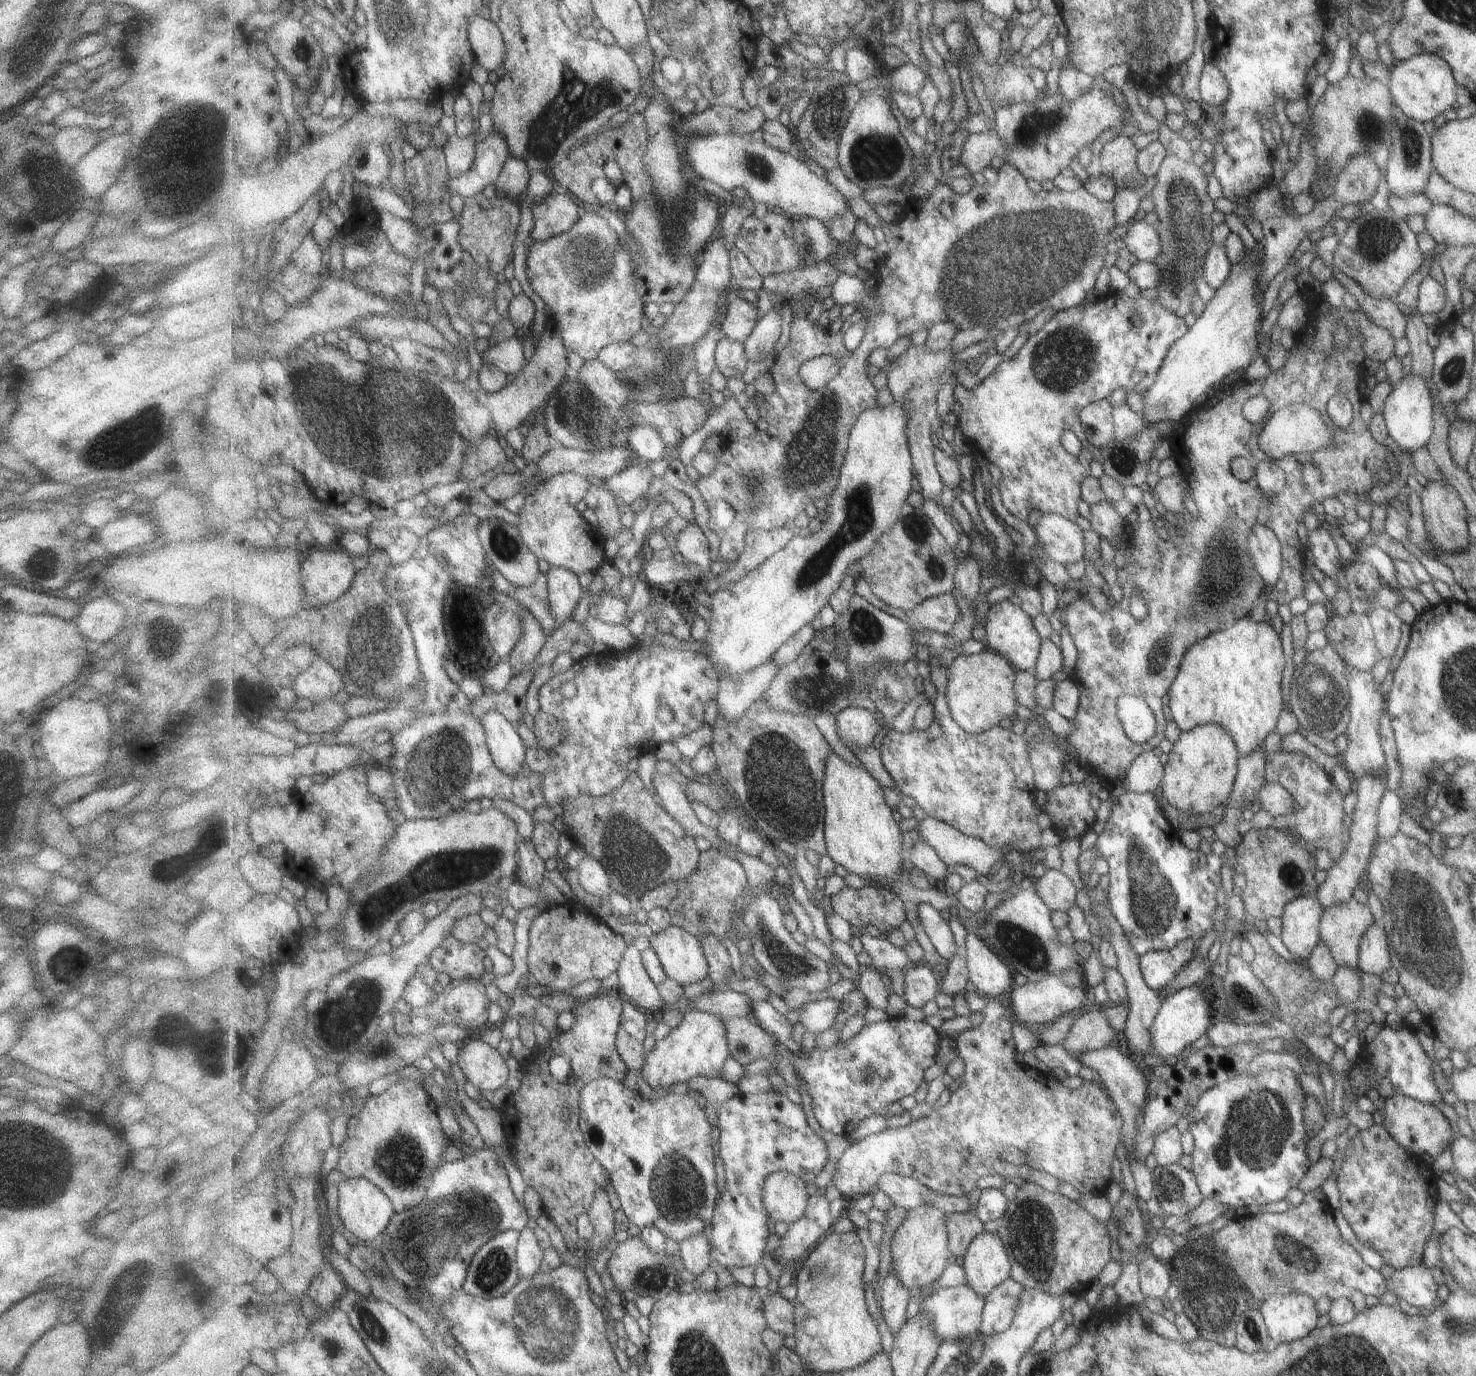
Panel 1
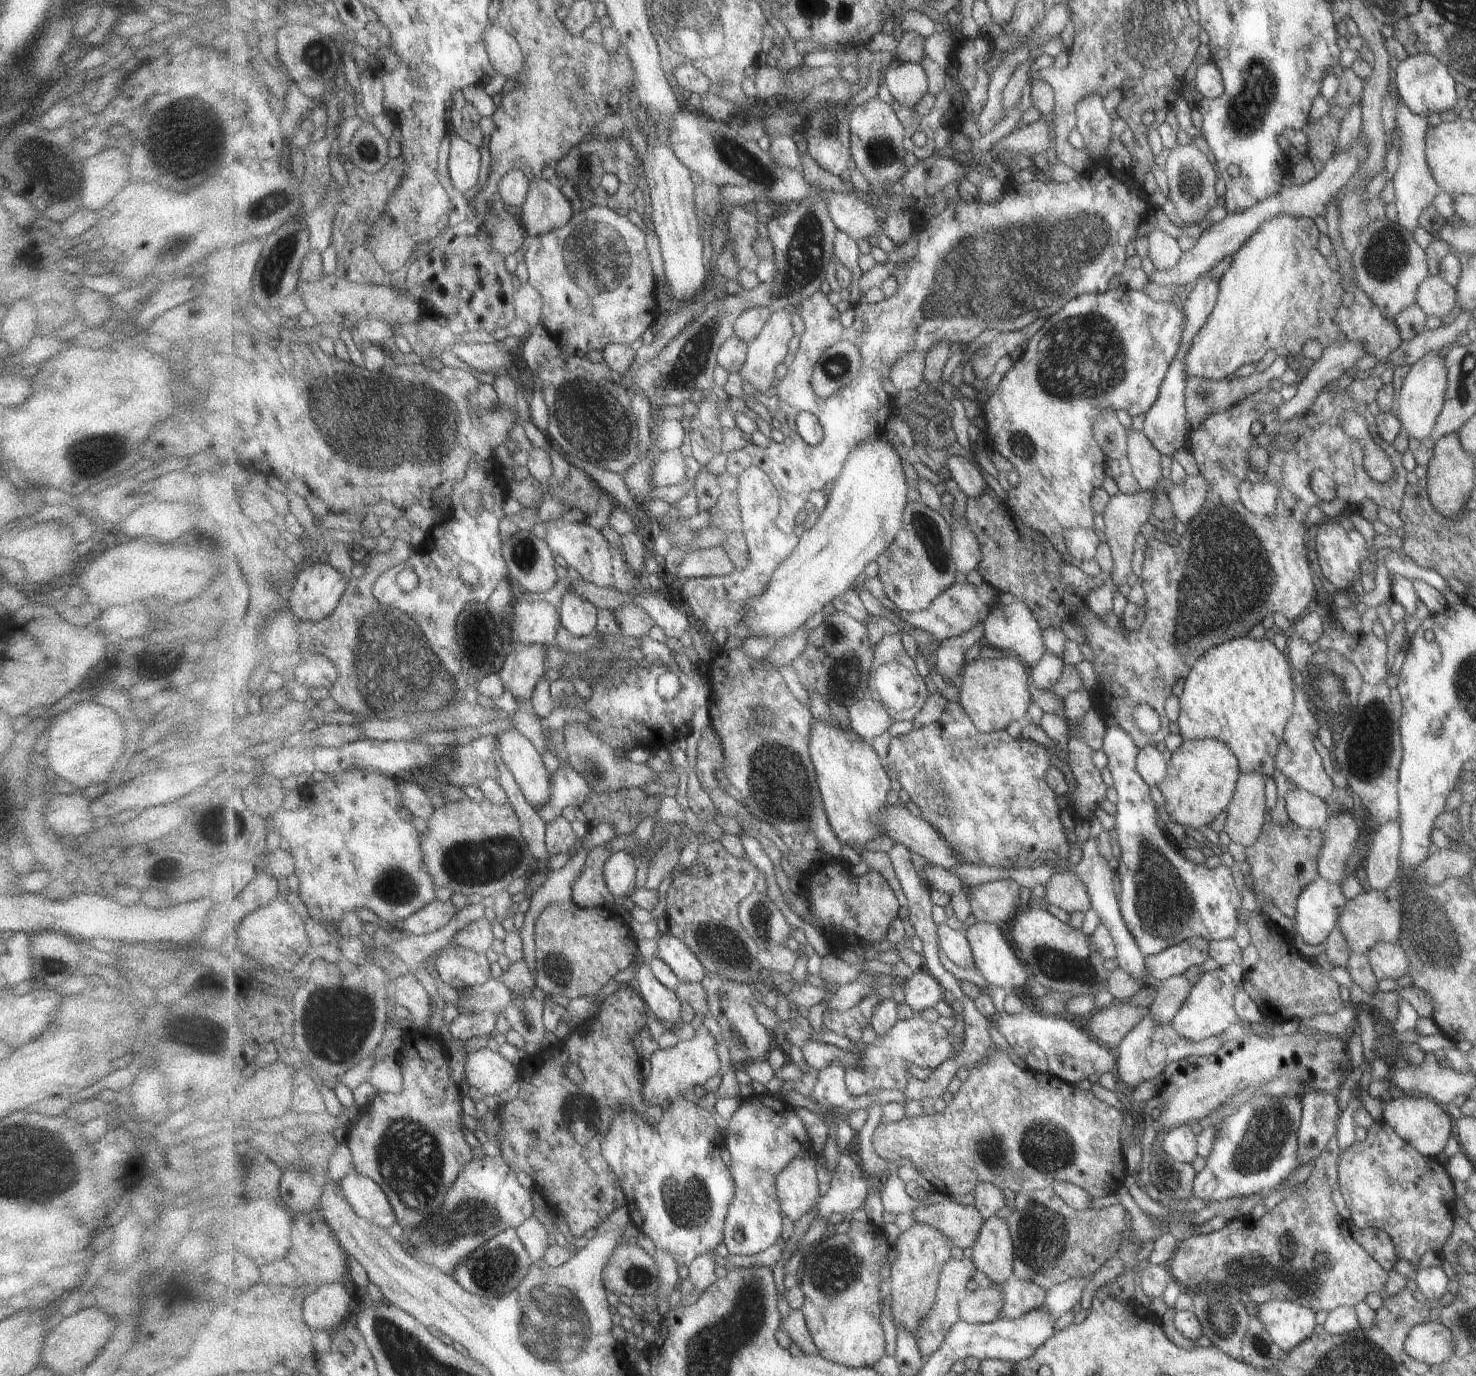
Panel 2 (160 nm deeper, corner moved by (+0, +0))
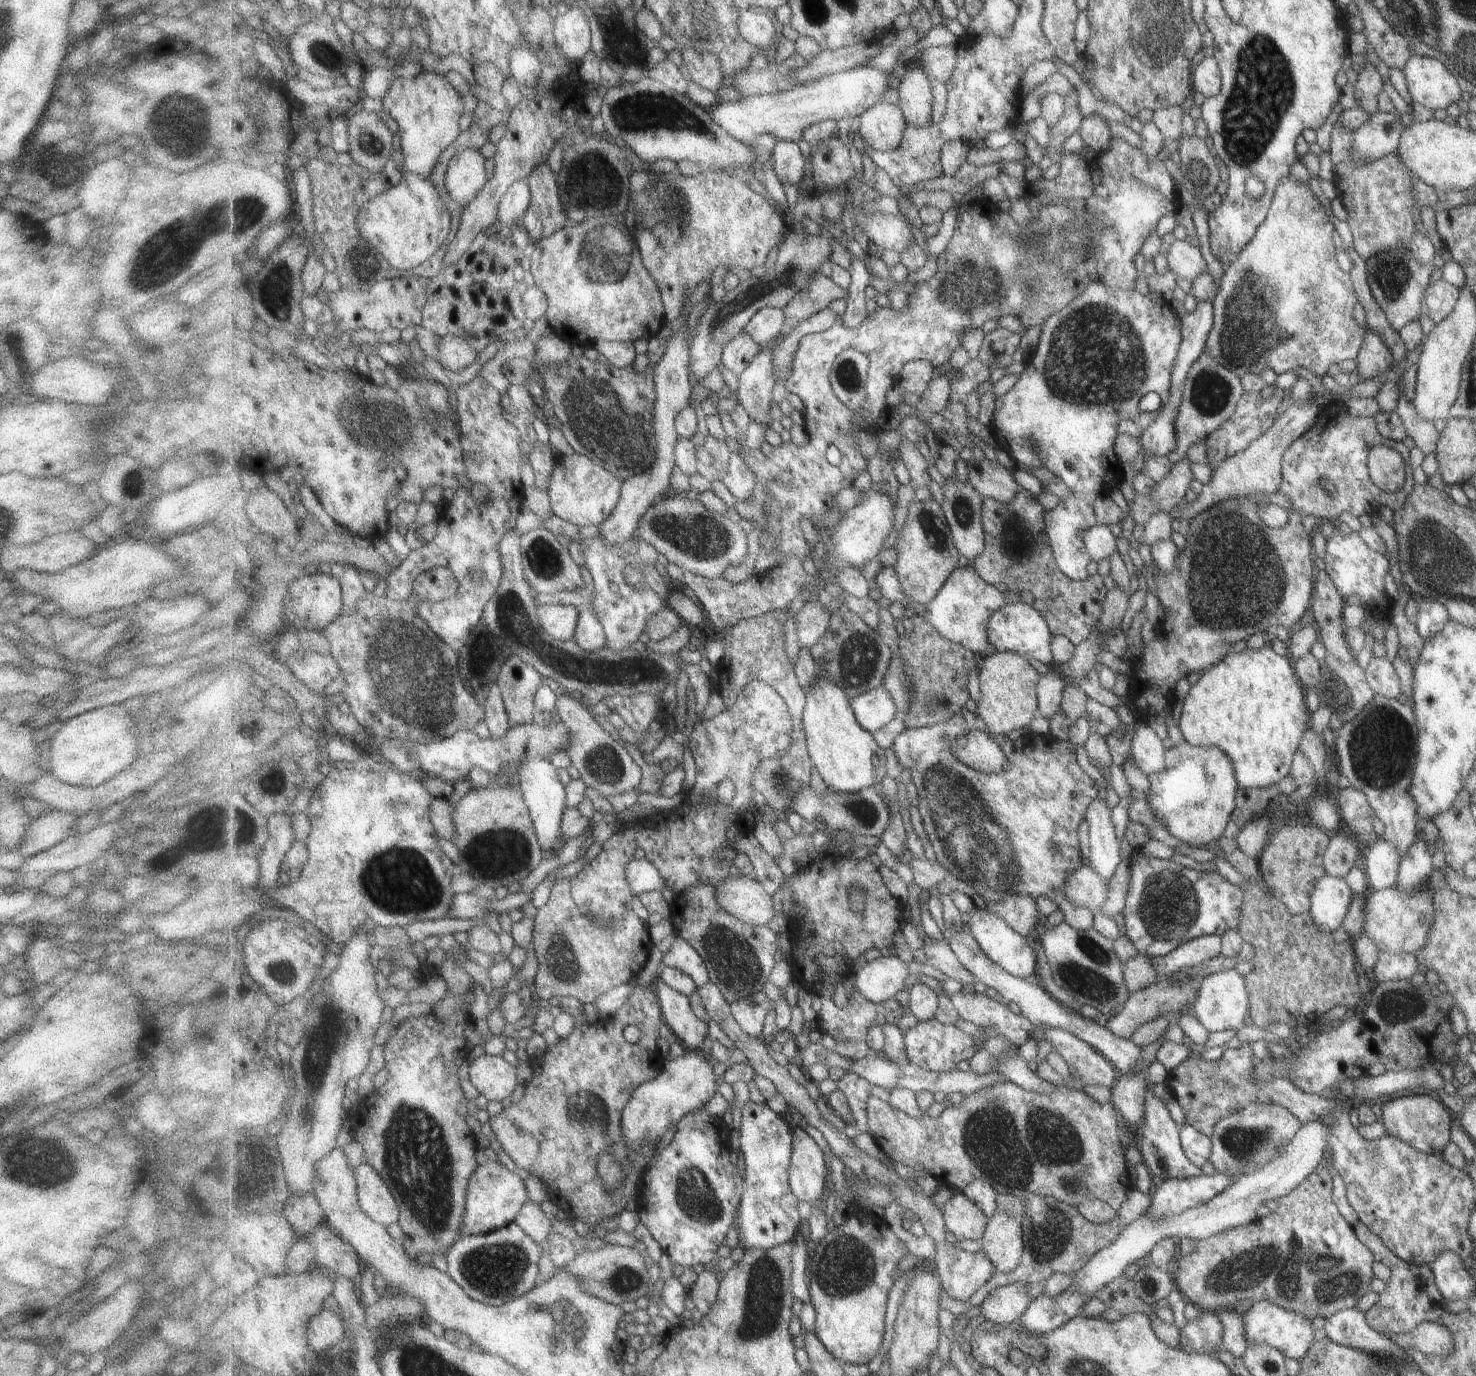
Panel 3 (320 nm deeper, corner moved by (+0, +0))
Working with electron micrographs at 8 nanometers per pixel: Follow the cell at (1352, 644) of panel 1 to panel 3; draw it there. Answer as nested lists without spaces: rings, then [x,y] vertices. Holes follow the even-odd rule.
[[[1371,657],[1364,671],[1364,679],[1375,695],[1386,699],[1398,699],[1402,695],[1399,689],[1399,678],[1386,657]]]

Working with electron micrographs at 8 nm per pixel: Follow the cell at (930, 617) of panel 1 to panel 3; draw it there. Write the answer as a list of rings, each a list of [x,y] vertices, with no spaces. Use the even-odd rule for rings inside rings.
[[[893,565],[885,567],[875,578],[869,579],[869,581],[876,582],[879,590],[877,596],[884,596],[891,602],[902,602],[906,608],[913,609],[916,615],[921,615],[927,622],[930,622],[939,631],[939,634],[953,642],[962,644],[980,656],[991,650],[988,624],[995,612],[1011,603],[1027,603],[1029,606],[1034,606],[1036,601],[1036,598],[1029,591],[1001,592],[997,586],[989,584],[974,566],[968,565],[957,567],[949,575],[938,595],[927,604],[918,603],[905,594],[898,572]]]

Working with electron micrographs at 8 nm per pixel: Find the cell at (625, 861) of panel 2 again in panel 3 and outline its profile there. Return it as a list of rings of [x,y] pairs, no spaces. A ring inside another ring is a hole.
[[[643,854],[635,856],[628,864],[626,877],[637,896],[645,891],[660,891],[667,886],[662,872]]]

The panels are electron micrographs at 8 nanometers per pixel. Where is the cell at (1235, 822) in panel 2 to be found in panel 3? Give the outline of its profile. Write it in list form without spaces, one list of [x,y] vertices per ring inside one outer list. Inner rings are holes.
[[[1267,816],[1248,818],[1234,838],[1237,848],[1245,856],[1256,861],[1258,854],[1268,840],[1271,829]]]

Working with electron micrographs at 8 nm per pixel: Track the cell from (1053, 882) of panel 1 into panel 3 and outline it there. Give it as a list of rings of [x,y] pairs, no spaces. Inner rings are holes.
[[[1085,864],[1070,876],[1063,889],[1076,905],[1091,909],[1097,915],[1108,899],[1109,883],[1093,867]]]

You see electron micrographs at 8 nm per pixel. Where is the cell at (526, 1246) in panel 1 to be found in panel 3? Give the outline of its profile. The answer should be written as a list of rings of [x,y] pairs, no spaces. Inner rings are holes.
[[[528,1200],[515,1217],[514,1222],[538,1243],[548,1244],[554,1234],[551,1228],[552,1221],[543,1212],[541,1203],[537,1204]]]

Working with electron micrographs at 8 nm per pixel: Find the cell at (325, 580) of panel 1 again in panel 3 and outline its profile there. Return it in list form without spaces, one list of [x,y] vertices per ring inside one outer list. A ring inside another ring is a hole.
[[[316,572],[314,575],[303,576],[294,580],[285,597],[286,624],[292,624],[297,630],[322,630],[341,615],[341,582],[331,574]]]

